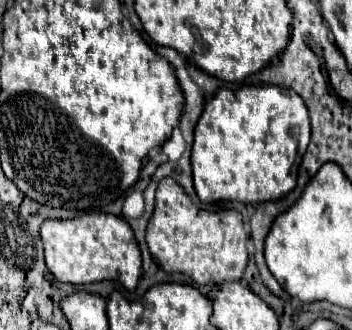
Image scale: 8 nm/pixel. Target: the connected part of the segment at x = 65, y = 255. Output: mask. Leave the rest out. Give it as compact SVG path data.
M86 214L74 220L46 220L40 228L44 260L58 282L92 284L116 280L126 290L134 290L140 278L140 248L128 222L114 214Z

